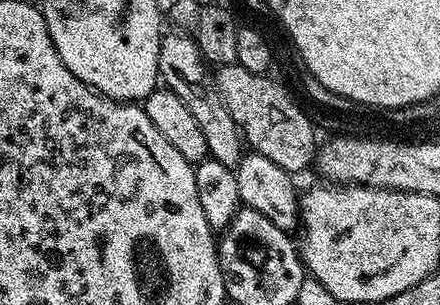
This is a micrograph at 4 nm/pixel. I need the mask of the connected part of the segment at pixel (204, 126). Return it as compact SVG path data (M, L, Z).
M177 31L171 32L170 35L169 32L162 34L157 74L160 82L170 87L175 97L180 97L183 105L187 105L187 110L195 117L195 121L199 121L199 129L207 140L209 158L236 168L243 154L241 130L235 125L235 117L231 117L229 106L221 96L214 72L210 64L206 63L205 58L201 56L197 40L192 34L180 35Z

